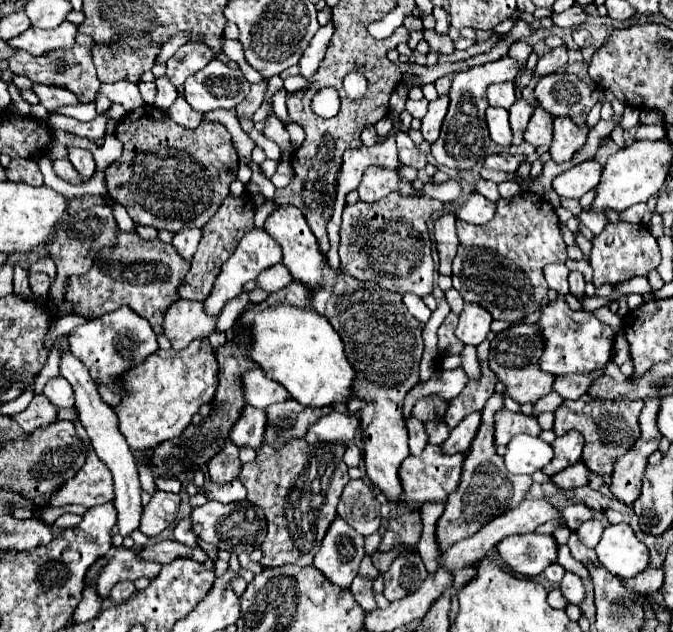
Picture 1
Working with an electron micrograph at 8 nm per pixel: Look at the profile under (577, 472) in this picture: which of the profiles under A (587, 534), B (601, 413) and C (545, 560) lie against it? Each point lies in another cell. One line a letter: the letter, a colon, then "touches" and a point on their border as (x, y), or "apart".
A: apart
B: touches (586, 467)
C: apart

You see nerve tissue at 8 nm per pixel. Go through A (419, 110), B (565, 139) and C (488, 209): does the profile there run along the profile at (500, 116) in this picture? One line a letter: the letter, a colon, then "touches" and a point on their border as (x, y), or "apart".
A: apart
B: apart
C: apart

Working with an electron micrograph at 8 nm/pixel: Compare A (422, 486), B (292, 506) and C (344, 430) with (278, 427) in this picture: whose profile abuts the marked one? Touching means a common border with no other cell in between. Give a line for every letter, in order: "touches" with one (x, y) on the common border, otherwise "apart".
A: apart
B: touches (284, 443)
C: touches (315, 422)

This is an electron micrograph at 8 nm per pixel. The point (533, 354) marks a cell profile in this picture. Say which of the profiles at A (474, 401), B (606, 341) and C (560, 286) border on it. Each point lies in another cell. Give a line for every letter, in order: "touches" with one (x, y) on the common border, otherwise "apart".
A: touches (487, 363)
B: touches (542, 352)
C: apart

